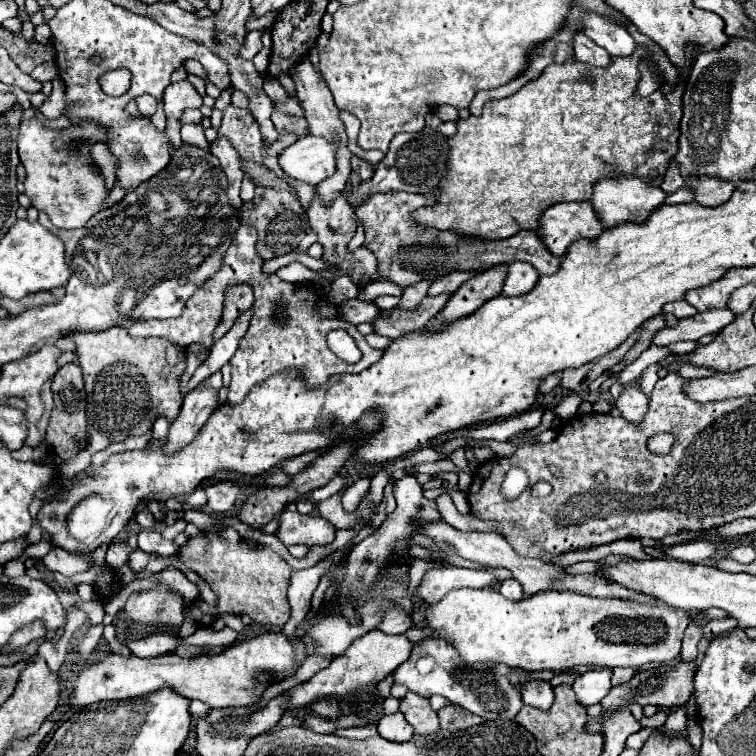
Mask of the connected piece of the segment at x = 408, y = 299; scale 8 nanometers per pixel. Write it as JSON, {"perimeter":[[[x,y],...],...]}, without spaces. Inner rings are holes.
{"perimeter":[[[420,280],[420,284],[412,284],[412,286],[408,286],[408,288],[404,288],[404,294],[400,297],[400,304],[394,309],[383,311],[384,316],[390,316],[394,310],[398,310],[400,308],[414,308],[414,306],[418,306],[420,304],[420,300],[426,296],[426,292],[428,292],[428,288],[430,288],[430,280]]]}

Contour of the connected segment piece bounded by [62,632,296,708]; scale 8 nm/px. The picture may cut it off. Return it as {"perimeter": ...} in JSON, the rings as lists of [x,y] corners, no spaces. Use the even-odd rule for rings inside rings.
{"perimeter":[[[282,632],[262,634],[246,642],[236,642],[228,650],[214,656],[202,654],[194,658],[180,658],[176,654],[160,654],[156,658],[124,658],[118,654],[108,654],[104,660],[90,664],[72,678],[72,686],[68,692],[64,692],[62,702],[88,706],[102,700],[130,700],[168,686],[180,696],[190,700],[196,698],[210,708],[242,708],[254,704],[254,700],[270,686],[256,682],[256,672],[274,672],[282,678],[296,672],[294,646]]]}

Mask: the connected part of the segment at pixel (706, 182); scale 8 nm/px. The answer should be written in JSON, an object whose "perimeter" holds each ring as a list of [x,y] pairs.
{"perimeter":[[[688,176],[688,180],[694,188],[694,200],[702,206],[720,206],[734,192],[734,184],[716,176]]]}

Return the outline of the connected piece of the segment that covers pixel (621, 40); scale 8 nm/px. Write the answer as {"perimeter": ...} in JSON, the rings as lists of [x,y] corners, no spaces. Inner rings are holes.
{"perimeter":[[[584,12],[582,22],[584,34],[592,38],[598,46],[606,48],[612,56],[630,56],[636,50],[636,42],[624,26],[610,22],[594,12]]]}

